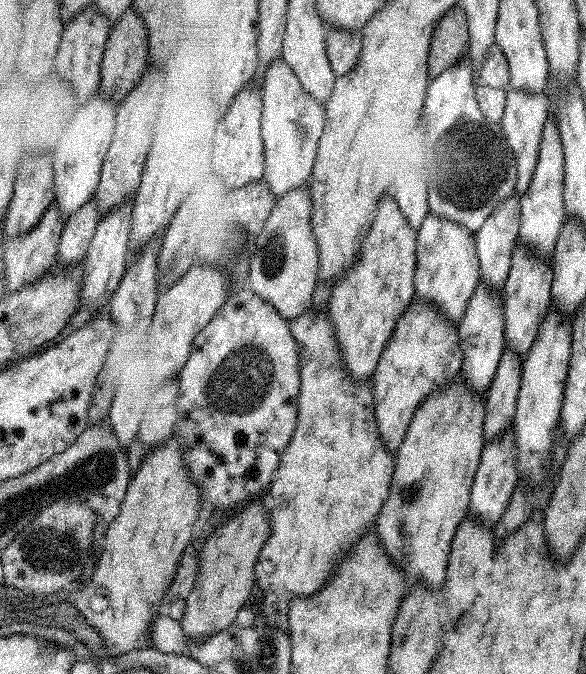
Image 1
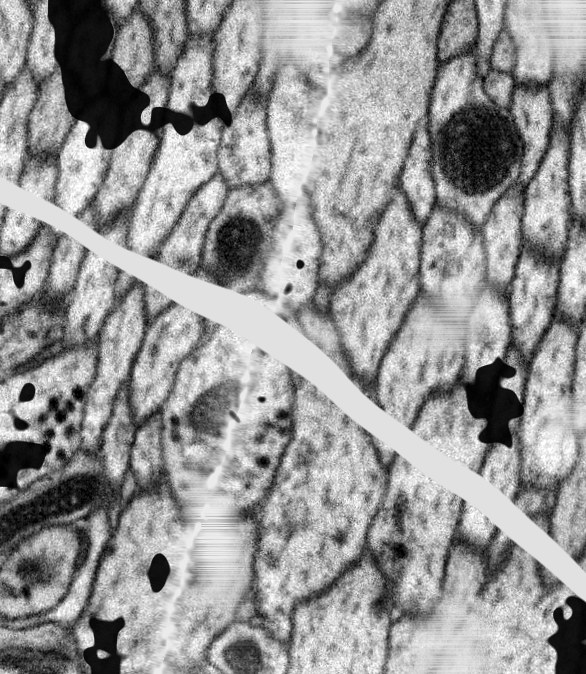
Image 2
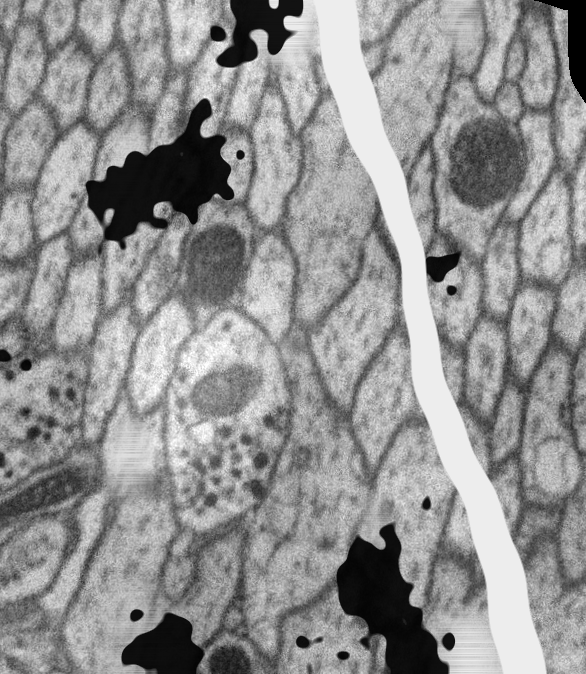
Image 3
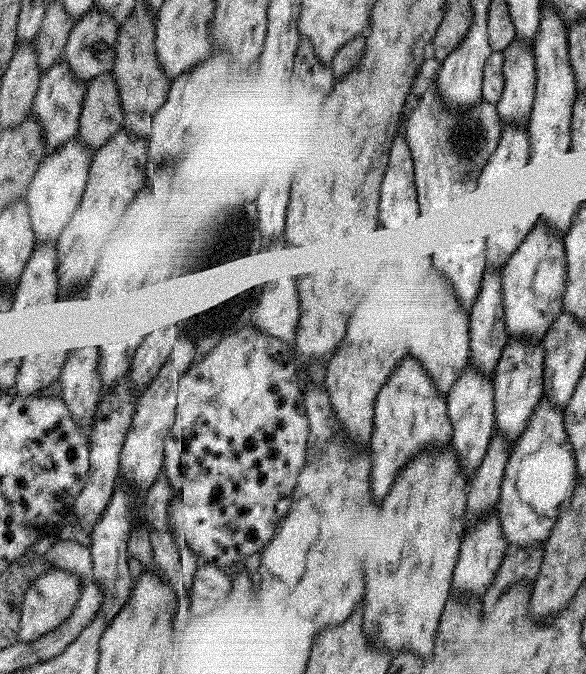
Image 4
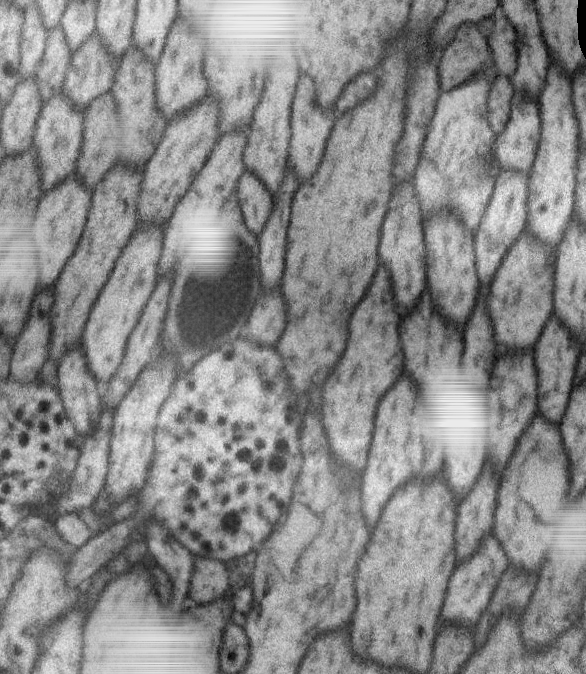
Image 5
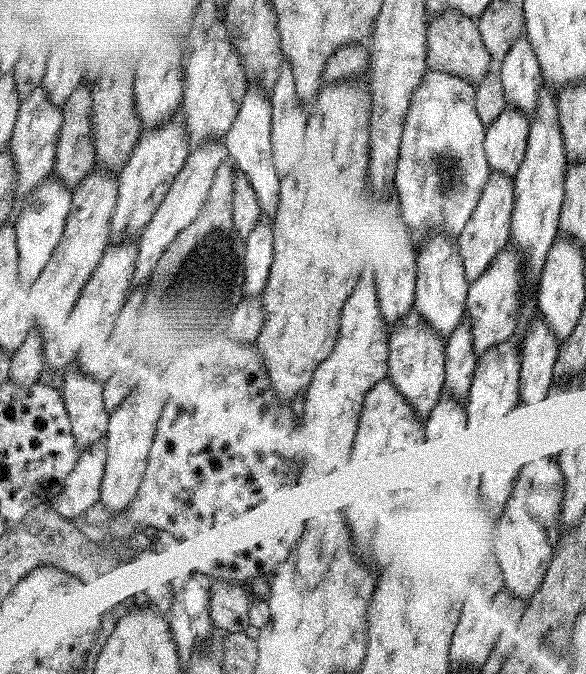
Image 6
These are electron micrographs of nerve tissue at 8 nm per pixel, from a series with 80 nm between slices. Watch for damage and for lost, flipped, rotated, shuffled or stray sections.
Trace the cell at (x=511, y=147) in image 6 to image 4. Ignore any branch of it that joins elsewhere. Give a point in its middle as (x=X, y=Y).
(x=516, y=104)

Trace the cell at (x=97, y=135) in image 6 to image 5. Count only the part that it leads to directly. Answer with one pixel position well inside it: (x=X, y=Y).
(x=136, y=93)

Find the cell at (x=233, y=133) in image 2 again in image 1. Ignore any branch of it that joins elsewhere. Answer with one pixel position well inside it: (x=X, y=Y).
(x=239, y=152)

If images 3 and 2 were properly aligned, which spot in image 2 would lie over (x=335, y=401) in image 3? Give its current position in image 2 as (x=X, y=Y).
(x=358, y=378)

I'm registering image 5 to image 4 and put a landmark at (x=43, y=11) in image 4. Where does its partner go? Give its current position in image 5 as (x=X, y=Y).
(x=50, y=22)

